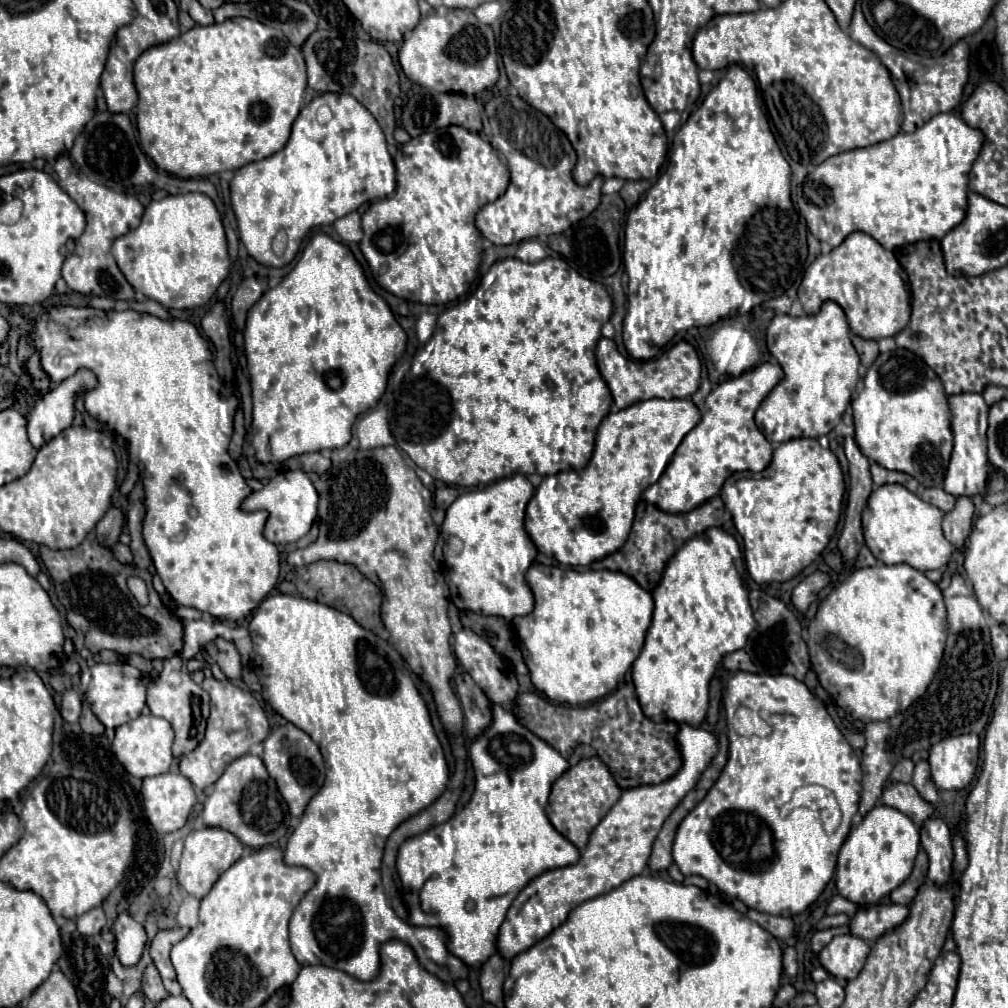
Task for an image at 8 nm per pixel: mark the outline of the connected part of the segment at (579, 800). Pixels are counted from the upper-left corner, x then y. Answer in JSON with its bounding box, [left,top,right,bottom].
[549,756,621,850]

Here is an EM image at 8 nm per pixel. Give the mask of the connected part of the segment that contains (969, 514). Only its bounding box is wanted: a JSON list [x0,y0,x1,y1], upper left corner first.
[943,498,973,550]

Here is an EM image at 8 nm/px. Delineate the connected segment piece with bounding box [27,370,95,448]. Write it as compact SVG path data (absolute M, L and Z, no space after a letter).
M79 370L75 376L63 380L55 390L37 400L29 414L27 434L35 448L41 448L61 430L71 426L75 414L75 396L95 386L95 376L89 370Z

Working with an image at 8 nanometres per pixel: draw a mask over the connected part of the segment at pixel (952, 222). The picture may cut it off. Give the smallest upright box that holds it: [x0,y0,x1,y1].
[799,114,983,250]

